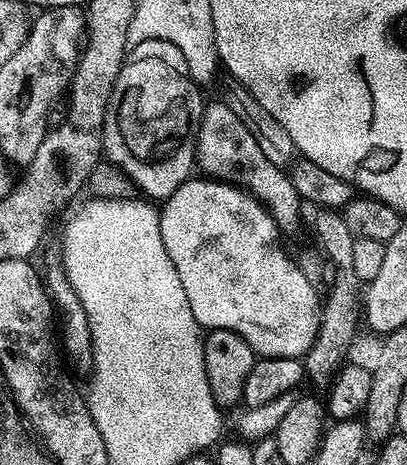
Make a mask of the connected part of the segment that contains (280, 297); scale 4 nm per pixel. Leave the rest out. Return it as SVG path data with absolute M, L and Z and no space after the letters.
M189 178L182 186L178 186L178 190L174 190L174 194L163 201L162 207L159 209L162 246L166 246L166 254L170 254L170 262L174 262L174 270L178 270L178 279L182 282L182 290L186 290L186 302L190 302L190 310L194 314L194 318L200 323L201 329L204 330L214 328L234 330L234 334L238 334L252 347L252 351L256 353L257 357L303 357L310 350L315 335L318 334L322 300L318 295L318 289L306 282L306 277L302 274L302 270L299 269L295 259L284 253L282 245L276 244L276 231L278 231L276 219L268 213L268 209L251 192L245 189L213 178L196 179Z

